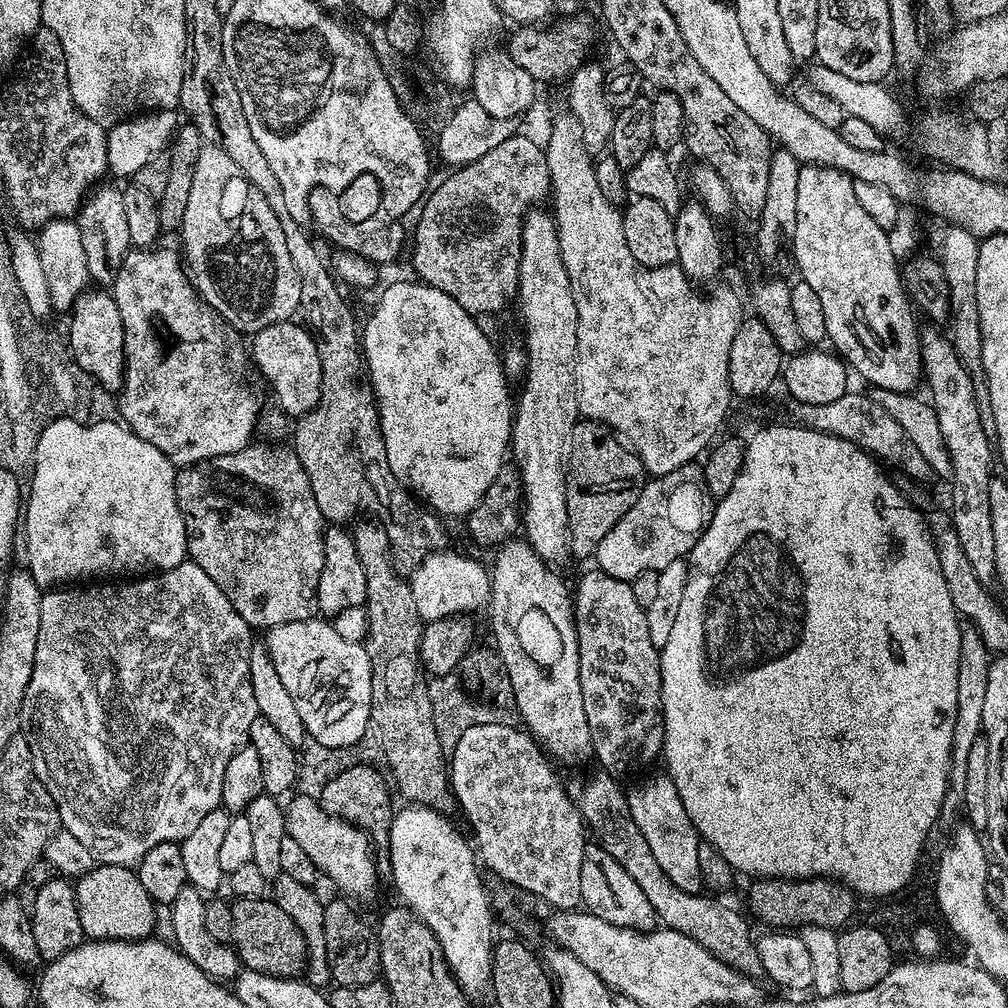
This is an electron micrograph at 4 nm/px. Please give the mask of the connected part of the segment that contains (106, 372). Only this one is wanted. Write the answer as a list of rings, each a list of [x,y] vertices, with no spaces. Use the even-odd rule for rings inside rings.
[[[85,291],[84,295],[72,307],[68,324],[68,348],[71,359],[86,374],[92,376],[97,385],[100,384],[112,394],[119,393],[124,385],[124,331],[122,330],[122,314],[118,314],[118,306],[114,302],[111,291]]]

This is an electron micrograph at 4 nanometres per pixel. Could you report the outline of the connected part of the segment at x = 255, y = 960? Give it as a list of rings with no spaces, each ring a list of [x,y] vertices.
[[[272,898],[259,900],[237,899],[232,904],[233,938],[236,953],[240,956],[241,965],[249,972],[300,978],[305,975],[308,966],[308,947],[302,930],[294,926],[294,918],[286,914]]]

